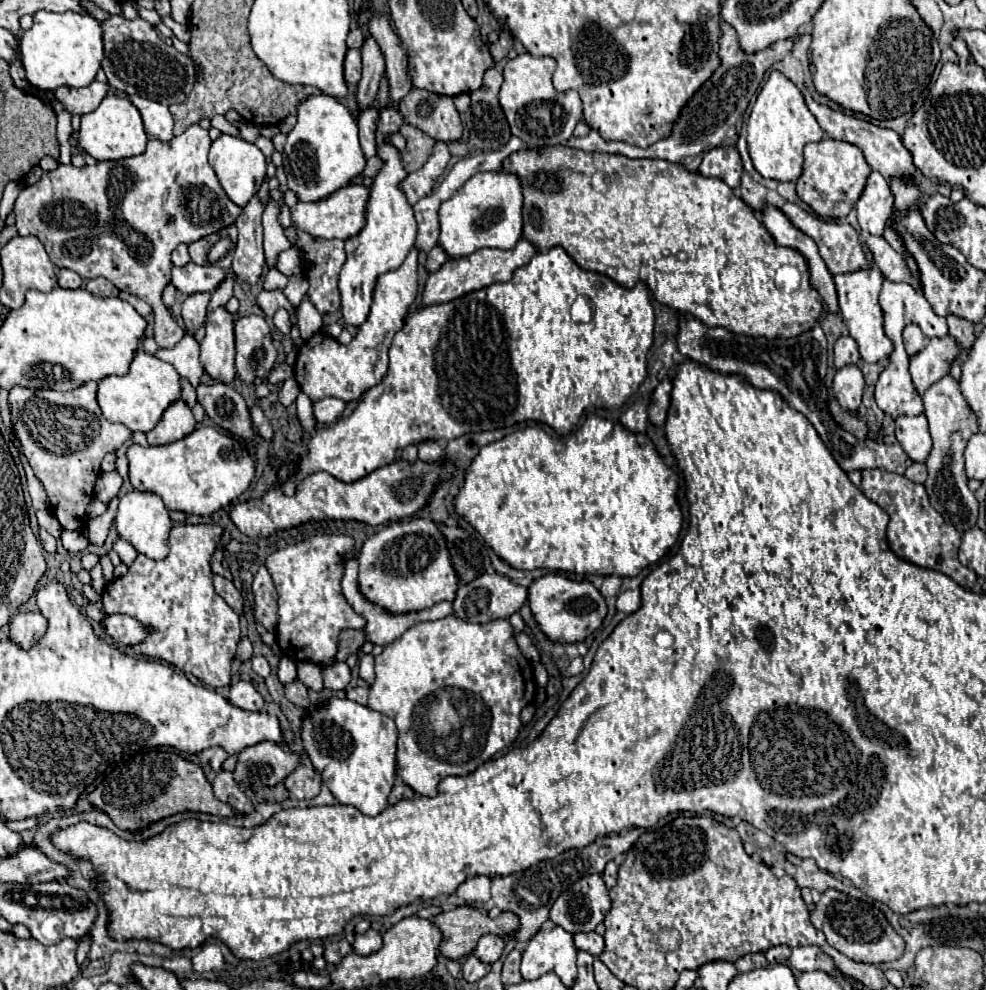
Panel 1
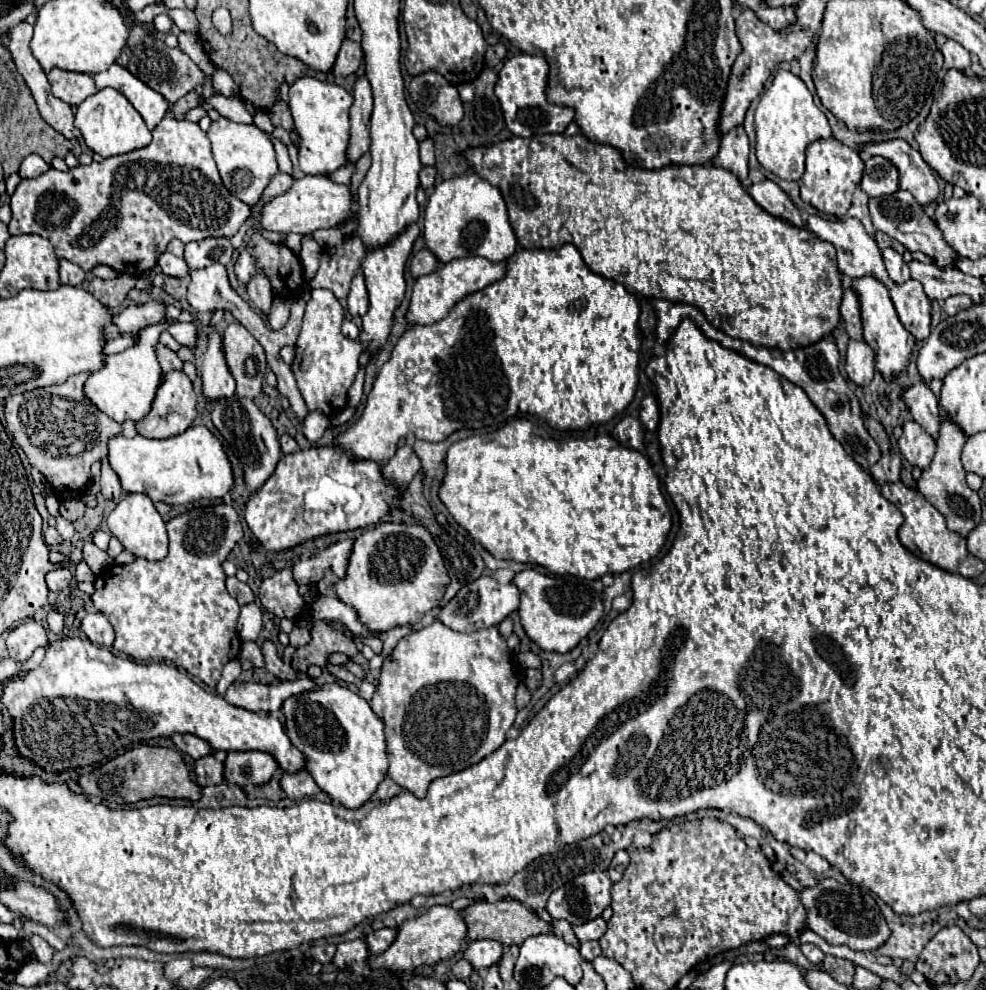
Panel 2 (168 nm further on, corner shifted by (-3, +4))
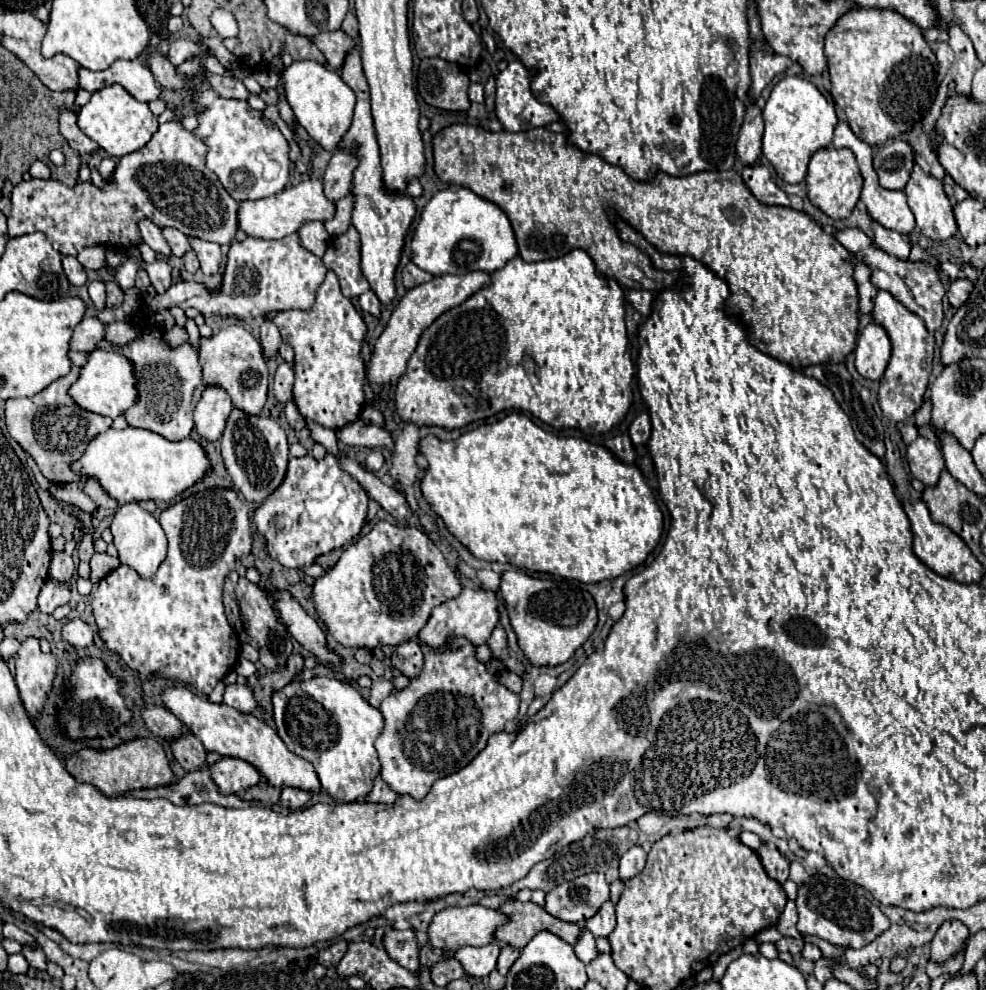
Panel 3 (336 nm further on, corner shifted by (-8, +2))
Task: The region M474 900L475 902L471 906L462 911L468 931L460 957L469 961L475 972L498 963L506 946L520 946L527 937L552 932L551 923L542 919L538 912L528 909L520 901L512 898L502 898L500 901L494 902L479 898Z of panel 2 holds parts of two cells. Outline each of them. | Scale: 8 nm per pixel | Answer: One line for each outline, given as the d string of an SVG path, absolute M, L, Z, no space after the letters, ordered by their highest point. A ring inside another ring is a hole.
M475 898L471 906L462 911L463 918L467 922L466 943L476 940L495 940L502 943L502 946L517 945L520 946L525 942L527 937L539 934L548 934L552 932L552 925L548 923L538 912L528 909L520 901L512 898L502 898L500 901L486 901Z
M483 939L465 943L460 957L471 963L475 972L480 969L490 968L501 959L504 946L499 941Z

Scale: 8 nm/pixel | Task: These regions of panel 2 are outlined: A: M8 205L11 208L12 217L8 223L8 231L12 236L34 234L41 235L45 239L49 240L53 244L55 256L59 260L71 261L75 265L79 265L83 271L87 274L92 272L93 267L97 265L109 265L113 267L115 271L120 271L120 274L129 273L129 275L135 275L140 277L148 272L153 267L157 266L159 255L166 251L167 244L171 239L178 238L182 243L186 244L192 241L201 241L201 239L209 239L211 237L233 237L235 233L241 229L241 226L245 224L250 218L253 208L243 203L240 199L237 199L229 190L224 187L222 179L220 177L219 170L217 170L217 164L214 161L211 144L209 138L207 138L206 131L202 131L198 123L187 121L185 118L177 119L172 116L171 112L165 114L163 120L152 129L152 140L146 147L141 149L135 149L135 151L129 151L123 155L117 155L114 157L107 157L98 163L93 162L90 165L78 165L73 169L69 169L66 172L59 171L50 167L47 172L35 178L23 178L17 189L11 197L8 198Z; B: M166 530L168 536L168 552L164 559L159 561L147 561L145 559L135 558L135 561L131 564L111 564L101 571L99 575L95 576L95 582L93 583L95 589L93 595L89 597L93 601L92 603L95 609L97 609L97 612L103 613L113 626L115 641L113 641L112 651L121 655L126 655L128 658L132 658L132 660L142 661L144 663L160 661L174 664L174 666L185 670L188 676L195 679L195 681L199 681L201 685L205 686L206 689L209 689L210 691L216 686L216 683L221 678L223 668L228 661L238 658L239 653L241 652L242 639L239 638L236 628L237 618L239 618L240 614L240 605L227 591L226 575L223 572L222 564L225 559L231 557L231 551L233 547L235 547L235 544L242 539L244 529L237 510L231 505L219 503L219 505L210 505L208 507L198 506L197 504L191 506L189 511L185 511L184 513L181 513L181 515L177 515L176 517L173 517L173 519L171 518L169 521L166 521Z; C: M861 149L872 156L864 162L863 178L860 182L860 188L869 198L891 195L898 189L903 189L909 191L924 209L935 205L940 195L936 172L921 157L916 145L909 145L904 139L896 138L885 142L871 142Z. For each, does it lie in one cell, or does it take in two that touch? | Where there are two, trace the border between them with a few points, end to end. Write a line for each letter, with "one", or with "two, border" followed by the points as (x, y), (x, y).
A: one
B: one
C: two, border (872, 156), (884, 156), (897, 169), (898, 186), (900, 188)

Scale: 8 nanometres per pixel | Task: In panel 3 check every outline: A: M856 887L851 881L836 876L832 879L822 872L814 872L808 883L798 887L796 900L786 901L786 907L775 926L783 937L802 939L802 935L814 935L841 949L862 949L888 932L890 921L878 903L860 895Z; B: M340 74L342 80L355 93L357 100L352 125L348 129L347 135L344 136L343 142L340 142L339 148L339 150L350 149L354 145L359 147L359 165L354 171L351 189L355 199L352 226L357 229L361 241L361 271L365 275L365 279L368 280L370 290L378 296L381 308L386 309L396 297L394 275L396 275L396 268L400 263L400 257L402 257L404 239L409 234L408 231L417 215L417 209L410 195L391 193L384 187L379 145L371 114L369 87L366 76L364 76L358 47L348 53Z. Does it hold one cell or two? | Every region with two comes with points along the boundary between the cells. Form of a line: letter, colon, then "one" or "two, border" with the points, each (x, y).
A: two, border (795, 901), (795, 908), (797, 910), (796, 929), (801, 935)
B: one

